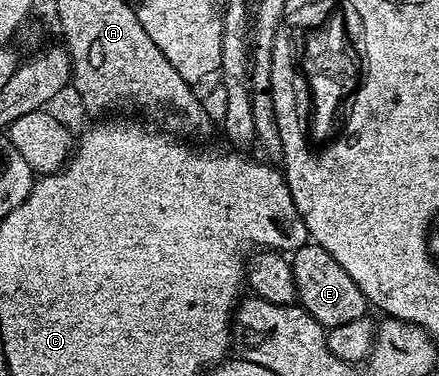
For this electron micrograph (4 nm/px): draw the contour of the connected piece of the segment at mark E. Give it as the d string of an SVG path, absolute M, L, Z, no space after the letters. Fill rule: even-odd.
M308 241L297 250L292 251L291 265L295 284L297 285L297 302L323 327L351 324L351 320L366 317L367 303L363 292L359 292L359 284L343 272L339 260L327 252L315 241Z

